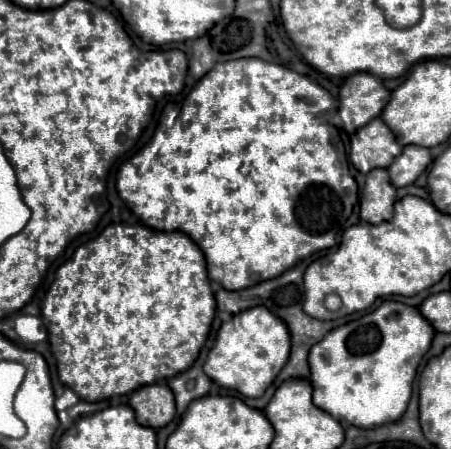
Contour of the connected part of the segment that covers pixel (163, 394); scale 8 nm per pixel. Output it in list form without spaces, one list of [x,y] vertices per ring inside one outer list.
[[[161,383],[137,389],[131,395],[129,405],[133,407],[135,417],[139,423],[143,423],[143,427],[159,429],[175,417],[175,397],[171,389]]]

